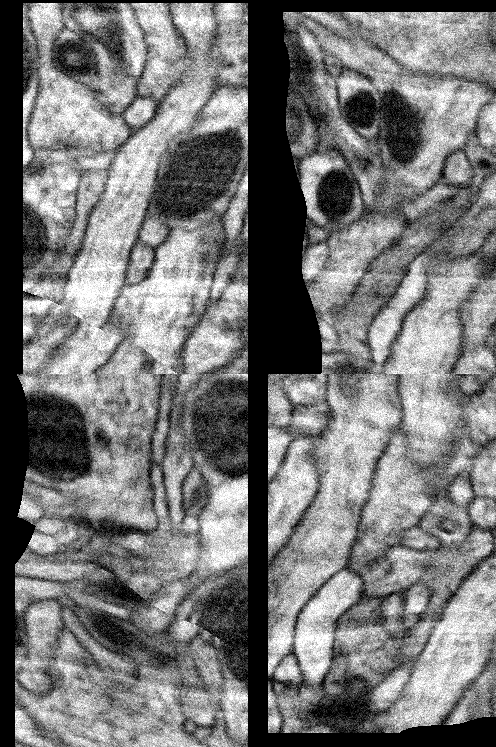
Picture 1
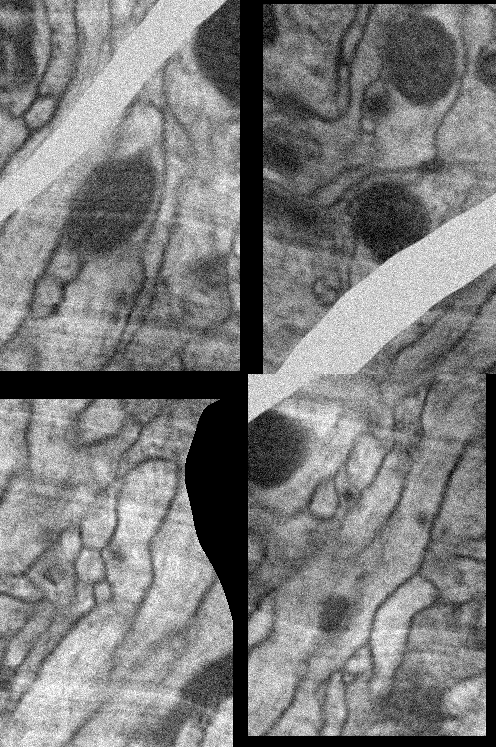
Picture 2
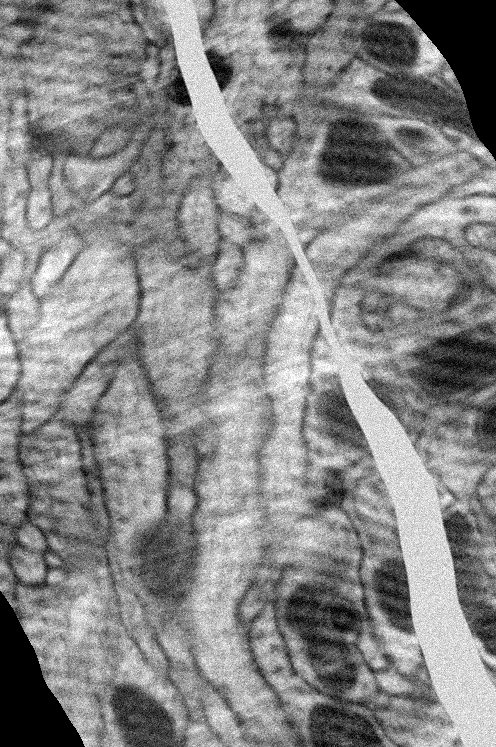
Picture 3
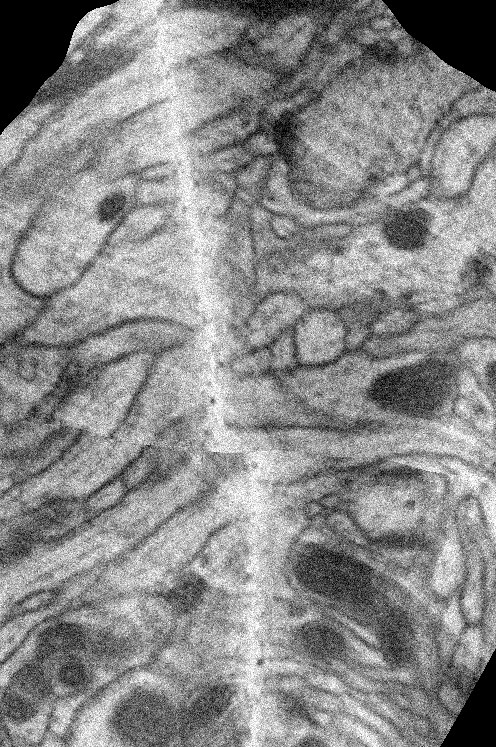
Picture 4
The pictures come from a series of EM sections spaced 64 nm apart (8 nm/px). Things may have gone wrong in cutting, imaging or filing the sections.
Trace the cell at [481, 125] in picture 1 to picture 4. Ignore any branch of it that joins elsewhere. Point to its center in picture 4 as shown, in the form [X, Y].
[318, 334]

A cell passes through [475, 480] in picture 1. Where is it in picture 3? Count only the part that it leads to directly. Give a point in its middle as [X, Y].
[22, 308]

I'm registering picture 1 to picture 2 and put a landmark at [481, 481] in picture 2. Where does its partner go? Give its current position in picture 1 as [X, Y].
[411, 470]

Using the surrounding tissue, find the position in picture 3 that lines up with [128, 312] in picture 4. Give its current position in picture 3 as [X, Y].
[81, 357]

